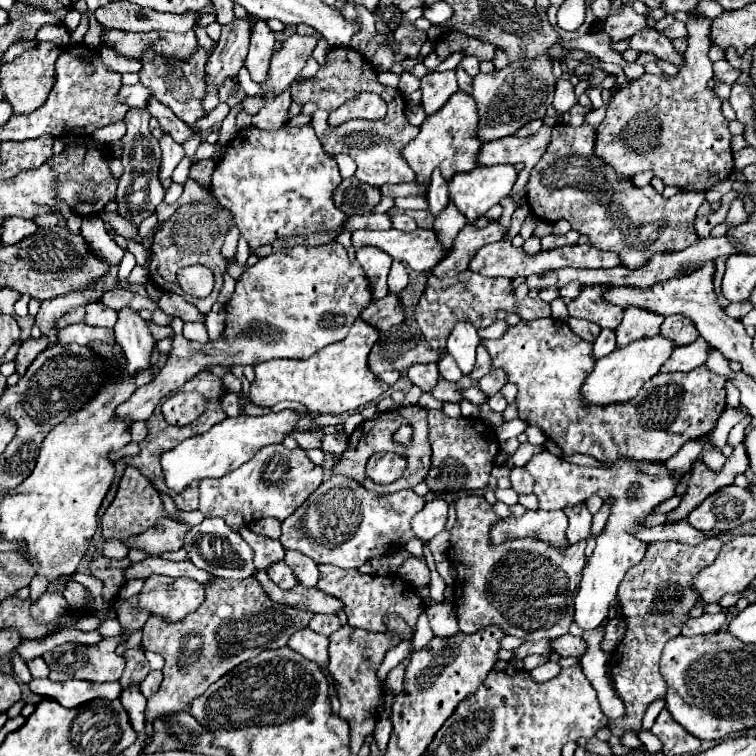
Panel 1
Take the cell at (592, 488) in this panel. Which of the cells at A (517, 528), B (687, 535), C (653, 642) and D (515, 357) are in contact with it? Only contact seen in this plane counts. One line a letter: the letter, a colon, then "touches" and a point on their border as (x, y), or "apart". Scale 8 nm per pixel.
A: touches (549, 509)
B: touches (638, 538)
C: touches (629, 568)
D: touches (633, 461)

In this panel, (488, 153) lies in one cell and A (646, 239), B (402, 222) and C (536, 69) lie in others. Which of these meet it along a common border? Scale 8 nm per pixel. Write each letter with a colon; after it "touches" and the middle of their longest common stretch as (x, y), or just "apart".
A: touches (546, 150)
B: apart
C: touches (498, 138)

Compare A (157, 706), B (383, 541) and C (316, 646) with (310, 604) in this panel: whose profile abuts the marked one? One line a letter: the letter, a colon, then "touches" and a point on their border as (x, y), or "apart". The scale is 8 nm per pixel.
A: touches (280, 602)
B: apart
C: apart

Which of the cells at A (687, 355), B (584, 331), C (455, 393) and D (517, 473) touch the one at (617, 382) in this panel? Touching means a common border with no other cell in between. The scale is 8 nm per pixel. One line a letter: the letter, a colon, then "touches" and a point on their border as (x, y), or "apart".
A: touches (667, 359)
B: apart
C: apart
D: apart

